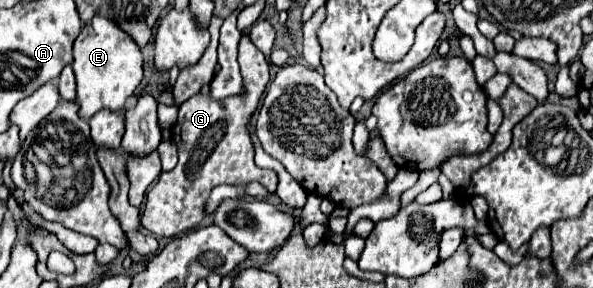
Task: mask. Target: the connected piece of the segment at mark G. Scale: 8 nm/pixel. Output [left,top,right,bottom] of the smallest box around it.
[141,35,277,237]

